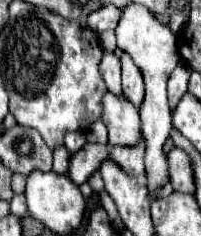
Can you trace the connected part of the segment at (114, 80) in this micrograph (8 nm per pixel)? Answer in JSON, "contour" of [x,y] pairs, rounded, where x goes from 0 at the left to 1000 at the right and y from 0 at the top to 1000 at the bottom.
{"contour":[[[527,220],[507,263],[498,263],[498,314],[537,364],[537,381],[577,407],[607,407],[607,364],[597,364],[597,254],[577,229]]]}

